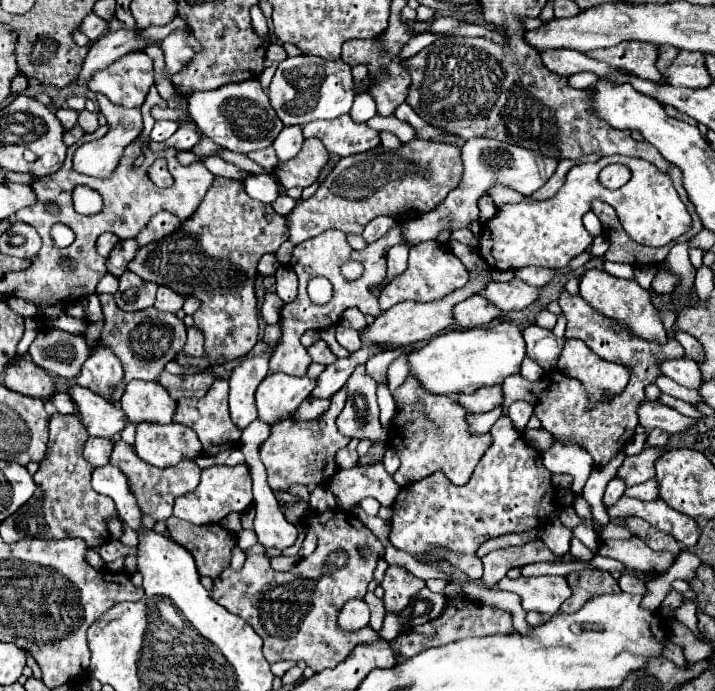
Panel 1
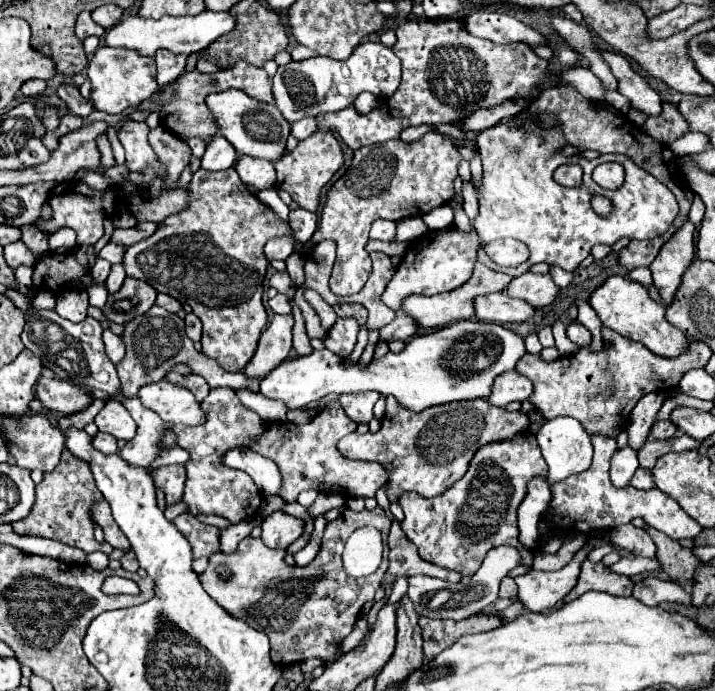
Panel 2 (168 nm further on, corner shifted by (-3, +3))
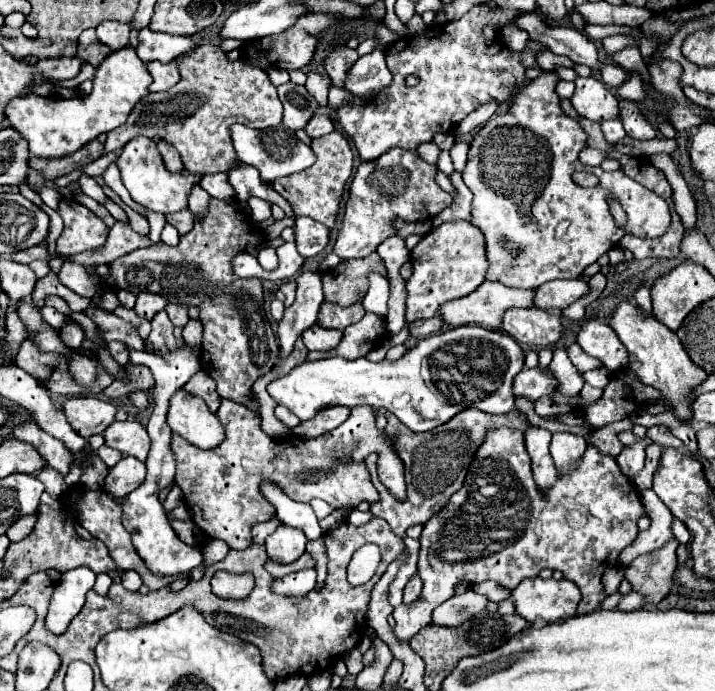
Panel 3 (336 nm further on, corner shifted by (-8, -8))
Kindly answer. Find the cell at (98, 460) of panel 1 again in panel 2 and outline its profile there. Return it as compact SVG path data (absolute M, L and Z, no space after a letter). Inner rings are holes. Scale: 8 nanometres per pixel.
M97 432L97 436L93 438L93 448L97 448L103 454L115 454L117 452L117 438L109 436L105 432Z

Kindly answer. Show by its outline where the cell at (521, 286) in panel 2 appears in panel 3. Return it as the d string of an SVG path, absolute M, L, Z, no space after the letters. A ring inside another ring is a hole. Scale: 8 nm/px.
M568 279L568 281L550 281L536 289L534 305L538 309L564 309L574 301L586 297L590 293L590 285L584 279Z

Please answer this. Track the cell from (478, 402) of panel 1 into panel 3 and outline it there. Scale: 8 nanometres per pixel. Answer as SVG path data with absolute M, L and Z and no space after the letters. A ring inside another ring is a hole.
M522 369L514 379L514 395L524 395L530 401L536 401L544 395L552 395L558 387L558 379L546 371Z

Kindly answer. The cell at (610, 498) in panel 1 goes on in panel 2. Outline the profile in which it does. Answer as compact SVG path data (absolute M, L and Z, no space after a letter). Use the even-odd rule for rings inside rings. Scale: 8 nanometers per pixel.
M623 448L617 450L611 458L611 484L615 488L627 488L635 470L639 468L637 462L637 452L633 448Z

